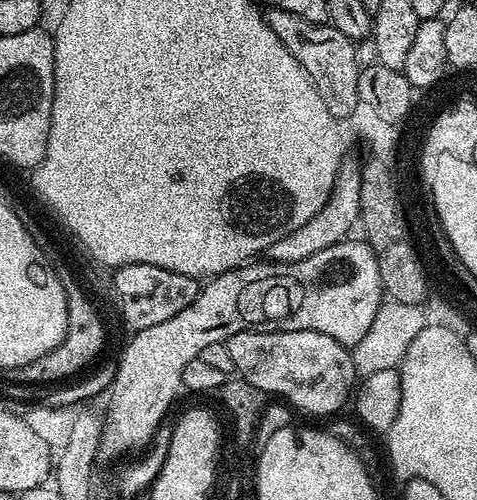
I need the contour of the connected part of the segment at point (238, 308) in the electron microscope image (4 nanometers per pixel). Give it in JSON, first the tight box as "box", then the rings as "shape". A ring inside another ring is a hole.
{"box":[98,240,385,462],"shape":[[[344,240],[325,248],[321,252],[313,252],[305,260],[297,260],[293,264],[274,263],[270,260],[251,260],[234,270],[225,270],[214,275],[207,287],[196,293],[193,304],[173,320],[165,320],[161,324],[153,324],[153,328],[134,331],[130,335],[131,343],[123,350],[119,362],[115,366],[115,381],[109,391],[109,399],[103,435],[99,445],[98,461],[111,462],[114,458],[123,458],[134,450],[150,447],[152,439],[161,427],[167,409],[181,394],[183,369],[189,360],[199,357],[201,348],[209,348],[209,344],[226,342],[237,332],[252,328],[270,328],[273,330],[312,330],[325,336],[333,336],[345,347],[354,348],[369,332],[379,306],[385,301],[385,293],[378,271],[378,261],[366,241],[351,242]]]}

